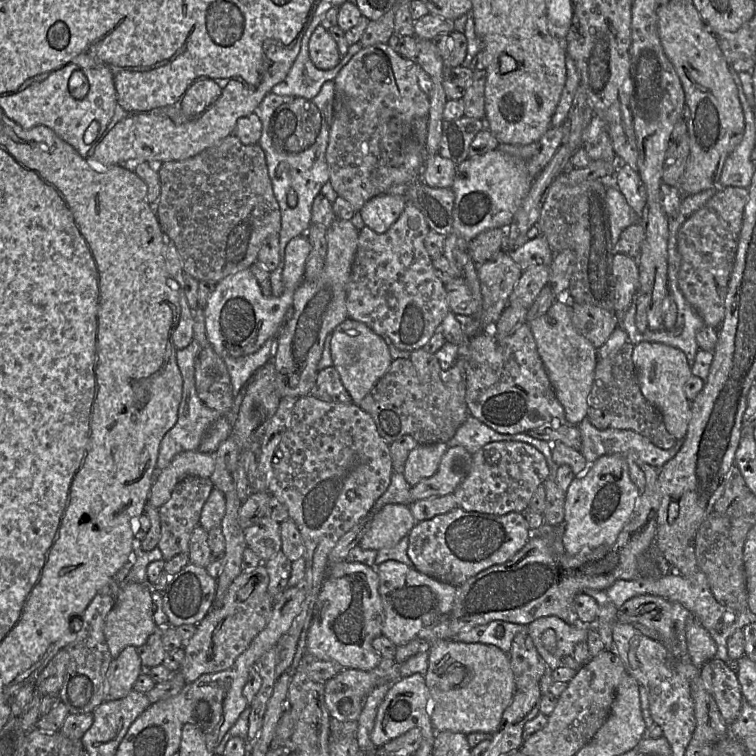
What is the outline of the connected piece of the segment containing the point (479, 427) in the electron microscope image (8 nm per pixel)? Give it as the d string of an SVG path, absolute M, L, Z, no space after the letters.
M470 415L465 422L456 429L455 434L447 444L448 447L463 446L468 452L473 454L486 444L499 441L528 443L544 455L550 469L556 469L557 467L552 458L552 443L536 439L526 433L501 434L472 415Z

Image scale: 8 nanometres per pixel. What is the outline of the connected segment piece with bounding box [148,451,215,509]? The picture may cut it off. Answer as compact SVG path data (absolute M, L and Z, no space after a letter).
M184 451L177 454L154 479L148 503L159 509L169 500L172 491L181 480L188 476L209 478L214 467L214 453Z

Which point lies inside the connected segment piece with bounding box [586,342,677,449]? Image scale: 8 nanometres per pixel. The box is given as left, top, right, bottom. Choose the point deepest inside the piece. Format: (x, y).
(615, 401)

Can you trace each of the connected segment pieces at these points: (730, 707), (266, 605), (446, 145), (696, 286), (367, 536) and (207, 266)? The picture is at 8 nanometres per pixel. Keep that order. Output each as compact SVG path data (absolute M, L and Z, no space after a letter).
M713 658L700 666L704 687L713 696L727 725L736 718L742 702L742 693L735 670L724 661Z
M260 564L252 571L242 571L230 584L220 607L212 607L207 615L196 625L196 632L183 646L185 657L180 670L186 684L190 684L199 677L228 670L251 644L253 639L267 625L274 606L275 599L268 593L269 575L264 564Z
M463 116L453 121L444 120L438 153L455 165L460 164L470 157L470 145L478 132L484 128L484 119Z
M718 187L715 194L679 228L677 246L681 256L678 286L704 325L719 329L725 316L725 299L734 267L744 209L749 191L742 187Z
M386 504L374 516L358 546L376 551L393 547L409 534L415 524L409 505Z
M233 134L194 157L155 165L161 183L159 201L154 206L156 215L166 240L175 245L186 274L199 281L219 282L250 268L257 261L264 241L279 234L280 208L268 174L265 153L258 143L245 145Z

